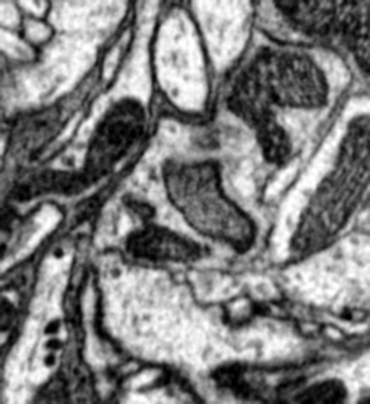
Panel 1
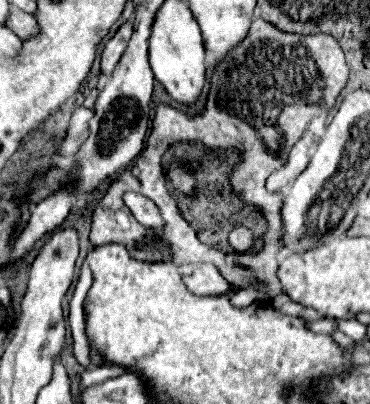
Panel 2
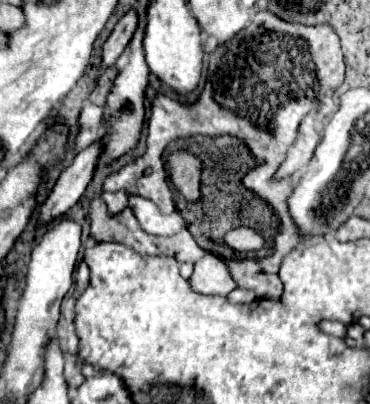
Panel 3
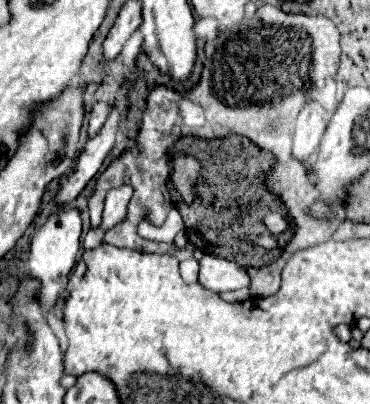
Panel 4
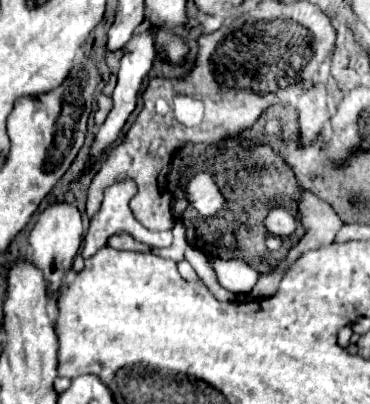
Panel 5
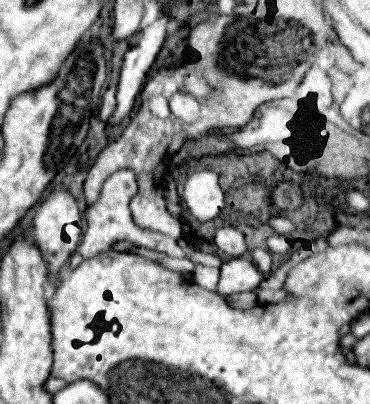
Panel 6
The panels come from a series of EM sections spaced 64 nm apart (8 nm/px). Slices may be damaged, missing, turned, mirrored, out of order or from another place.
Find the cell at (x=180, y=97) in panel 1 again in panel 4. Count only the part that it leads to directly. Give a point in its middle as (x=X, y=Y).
(x=168, y=24)

